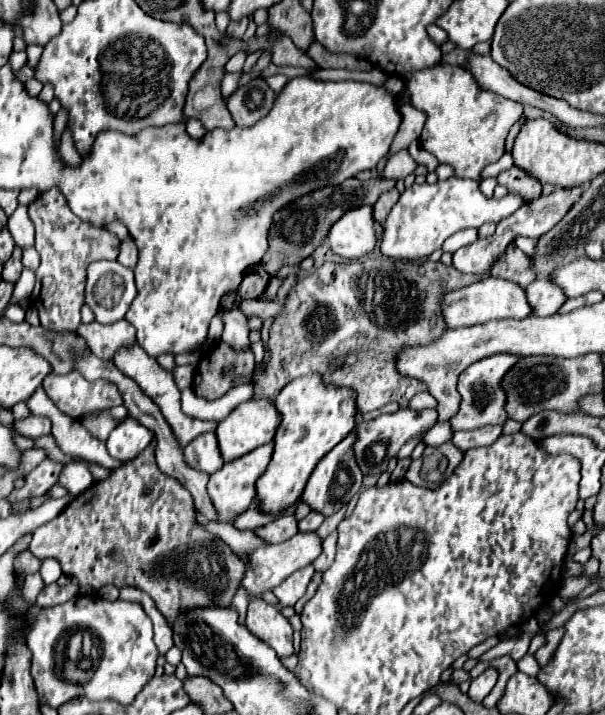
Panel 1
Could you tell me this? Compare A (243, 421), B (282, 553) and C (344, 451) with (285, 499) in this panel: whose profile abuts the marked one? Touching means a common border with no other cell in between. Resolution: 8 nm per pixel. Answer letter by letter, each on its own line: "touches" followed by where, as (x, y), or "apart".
A: touches (280, 418)
B: apart
C: touches (319, 462)

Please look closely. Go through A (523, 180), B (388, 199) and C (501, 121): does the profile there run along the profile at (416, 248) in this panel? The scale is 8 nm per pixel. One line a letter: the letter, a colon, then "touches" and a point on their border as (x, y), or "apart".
A: touches (519, 193)
B: touches (391, 208)
C: touches (467, 178)

